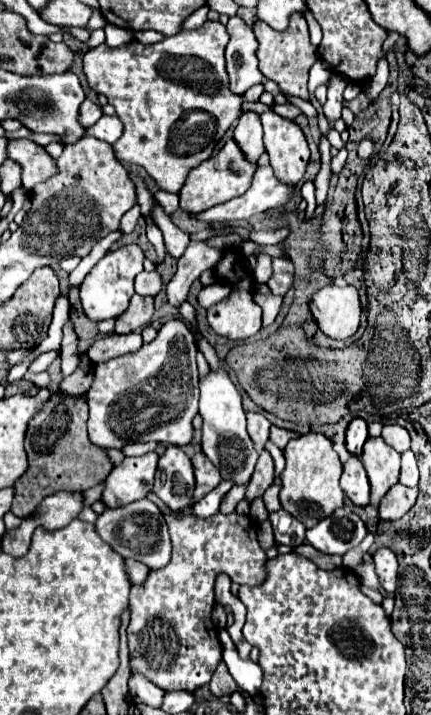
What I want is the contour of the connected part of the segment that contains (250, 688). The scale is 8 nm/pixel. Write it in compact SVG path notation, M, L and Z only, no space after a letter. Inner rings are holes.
M220 629L218 633L220 645L222 645L222 655L224 655L224 663L228 667L228 673L232 675L232 679L236 681L236 685L250 693L252 697L258 695L260 691L260 683L262 683L262 669L258 663L252 663L250 659L242 659L236 651L234 641L230 639L226 629Z

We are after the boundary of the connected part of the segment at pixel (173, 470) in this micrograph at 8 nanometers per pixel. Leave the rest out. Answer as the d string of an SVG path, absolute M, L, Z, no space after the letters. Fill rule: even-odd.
M170 445L158 459L158 471L154 481L154 493L172 509L180 511L192 503L194 495L194 471L190 457Z

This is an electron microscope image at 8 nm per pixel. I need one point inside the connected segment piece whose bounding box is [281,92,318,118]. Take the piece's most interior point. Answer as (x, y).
(306, 107)

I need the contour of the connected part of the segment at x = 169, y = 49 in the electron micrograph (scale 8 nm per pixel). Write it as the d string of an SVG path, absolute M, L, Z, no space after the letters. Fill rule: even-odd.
M206 21L198 29L184 29L178 35L164 37L160 43L150 47L132 41L118 49L108 49L106 45L100 45L84 55L84 73L88 77L88 85L96 93L104 93L108 97L108 103L114 105L116 115L124 123L122 137L112 145L114 157L122 163L144 167L146 173L164 191L180 193L190 169L212 155L216 143L240 117L240 105L244 103L244 97L238 99L230 95L230 89L226 87L226 43L226 27L218 21Z

